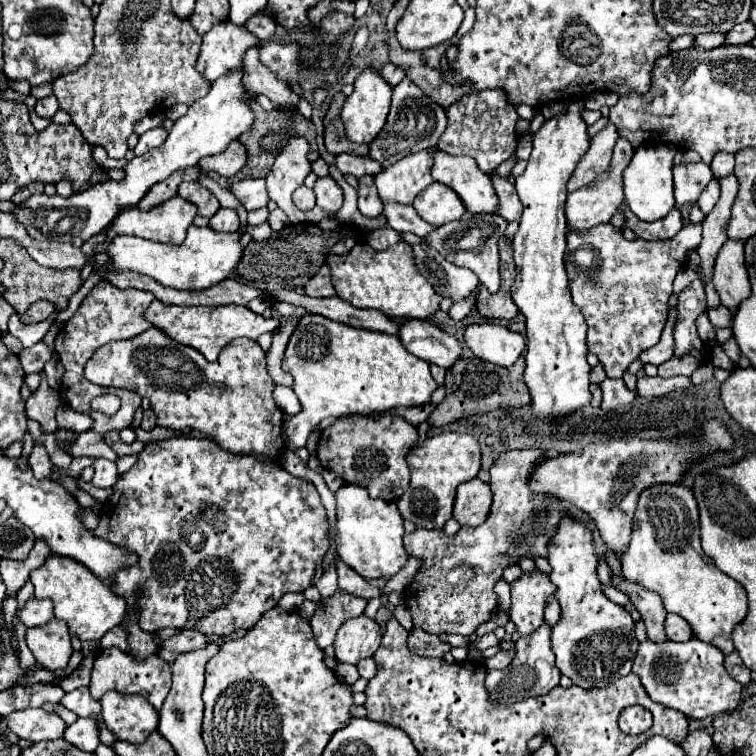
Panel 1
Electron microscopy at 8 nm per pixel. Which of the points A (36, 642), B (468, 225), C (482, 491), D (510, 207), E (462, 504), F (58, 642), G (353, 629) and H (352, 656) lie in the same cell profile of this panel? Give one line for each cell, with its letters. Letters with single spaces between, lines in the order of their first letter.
A F
B
C E
D
G H

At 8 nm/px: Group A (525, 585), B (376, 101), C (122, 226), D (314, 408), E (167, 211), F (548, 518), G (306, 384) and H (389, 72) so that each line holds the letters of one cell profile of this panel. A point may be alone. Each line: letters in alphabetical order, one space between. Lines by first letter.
A
B
C E
D G
F
H

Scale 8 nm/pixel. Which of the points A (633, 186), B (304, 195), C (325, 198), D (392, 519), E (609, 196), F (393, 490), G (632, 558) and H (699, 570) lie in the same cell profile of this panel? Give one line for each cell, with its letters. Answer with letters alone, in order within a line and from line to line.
A
B
C
D
E
F
G H

